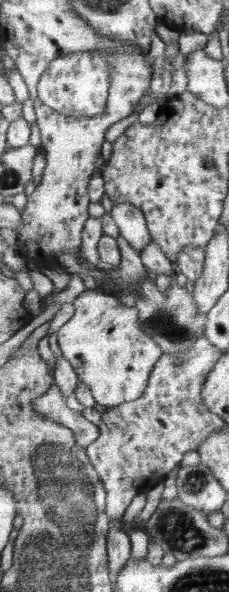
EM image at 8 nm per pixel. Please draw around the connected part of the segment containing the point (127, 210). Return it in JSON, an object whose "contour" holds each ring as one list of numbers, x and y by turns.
{"contour":[[124,202,114,205,110,211,120,236,130,242,135,250,144,250,153,241,145,213,133,203]]}

